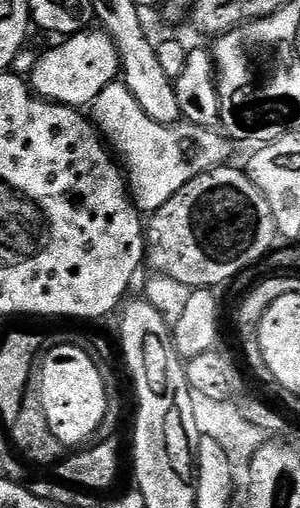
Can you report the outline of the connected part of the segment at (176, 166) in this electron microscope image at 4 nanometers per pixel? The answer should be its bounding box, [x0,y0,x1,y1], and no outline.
[93,81,232,212]

